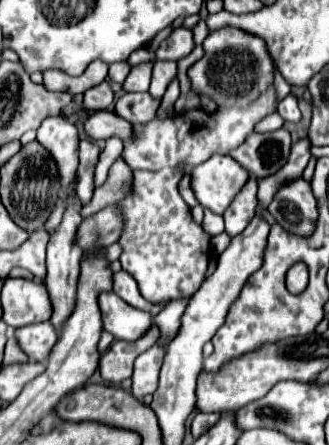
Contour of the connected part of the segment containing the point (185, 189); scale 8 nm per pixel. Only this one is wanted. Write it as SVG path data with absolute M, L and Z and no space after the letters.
M189 174L183 176L183 180L179 183L179 192L181 196L183 196L183 200L189 202L191 208L199 206L199 200L197 200L197 196L193 194L193 188L191 188L191 178L189 178Z

